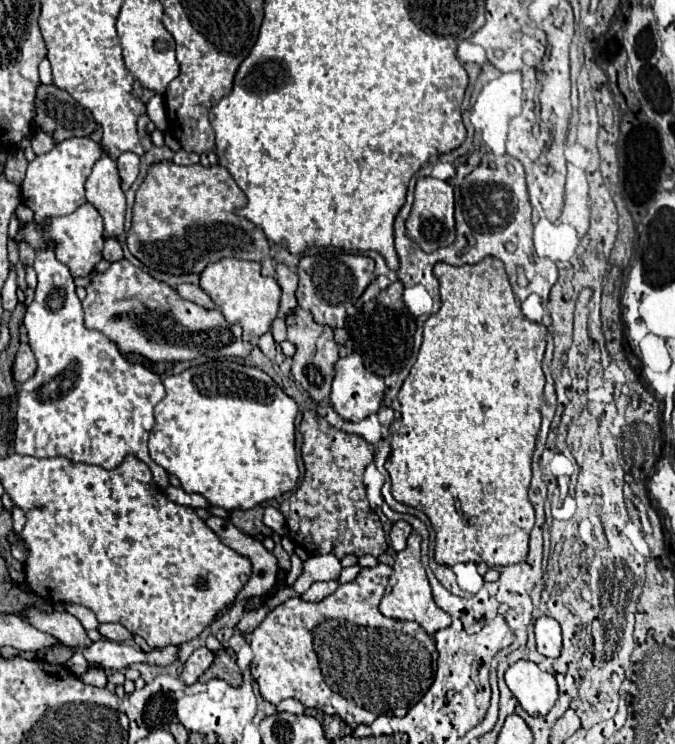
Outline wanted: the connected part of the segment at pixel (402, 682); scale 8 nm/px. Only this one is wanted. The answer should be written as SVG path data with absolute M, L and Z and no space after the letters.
M379 562L375 568L363 568L353 582L339 584L339 588L333 594L329 594L327 598L323 598L319 602L305 602L301 596L297 596L297 598L289 598L287 602L283 602L275 610L271 610L267 614L267 618L251 634L251 650L255 654L253 664L251 664L251 674L253 674L253 678L257 680L259 688L261 688L261 696L267 702L271 702L271 704L279 704L285 698L295 698L305 708L319 708L325 714L337 714L337 716L341 716L351 728L357 728L359 724L367 724L369 726L375 718L379 718L383 714L387 714L387 716L399 716L399 718L405 716L409 712L409 708L413 708L425 696L425 692L431 688L431 684L433 684L433 660L435 660L437 652L435 652L433 638L417 622L403 622L403 620L385 618L379 612L379 600L385 594L385 588L387 588L391 572L393 570L387 564Z

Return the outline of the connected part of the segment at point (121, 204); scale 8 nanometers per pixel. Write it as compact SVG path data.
M105 152L95 162L85 182L85 200L95 206L103 218L103 238L115 238L121 242L125 236L125 194L121 190L117 164Z

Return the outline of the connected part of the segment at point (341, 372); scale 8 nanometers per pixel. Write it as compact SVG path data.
M353 352L347 354L345 358L339 358L339 362L335 364L335 380L333 380L333 390L331 390L331 404L335 408L335 412L351 422L359 422L363 418L367 418L369 414L375 414L381 408L383 402L383 394L385 394L385 382L381 376L369 372L363 366L363 358Z

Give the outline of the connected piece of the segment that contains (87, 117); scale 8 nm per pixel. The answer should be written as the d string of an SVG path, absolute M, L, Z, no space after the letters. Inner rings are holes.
M39 84L35 90L33 126L39 132L51 132L53 140L61 142L71 136L89 136L95 120L91 112L77 104L65 90L55 84Z

